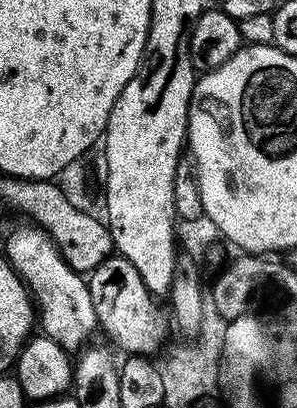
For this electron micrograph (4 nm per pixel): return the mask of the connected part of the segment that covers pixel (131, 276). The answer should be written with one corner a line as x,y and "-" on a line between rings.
118,253
112,254
98,269
90,272
89,284
98,326
120,352
123,350
128,356
151,357
154,351
162,349
167,339
168,316
164,308
162,311
155,304
158,303
156,296
152,295
145,281
141,281
141,273
133,269
128,259

